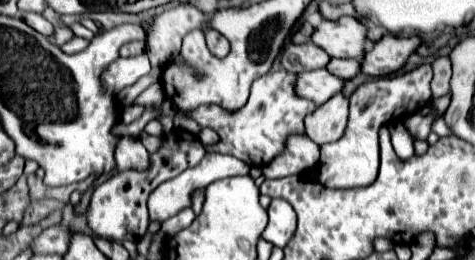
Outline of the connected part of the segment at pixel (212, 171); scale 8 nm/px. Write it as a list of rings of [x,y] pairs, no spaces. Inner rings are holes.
[[[207,152],[203,156],[203,160],[195,166],[195,168],[187,168],[185,172],[181,172],[179,176],[175,176],[173,180],[167,180],[163,184],[159,184],[149,200],[147,200],[147,208],[149,208],[149,220],[151,222],[165,222],[167,218],[179,214],[181,210],[191,206],[191,196],[195,190],[207,188],[211,182],[223,180],[223,178],[231,178],[231,176],[239,176],[239,174],[249,174],[249,166],[245,162],[239,162],[239,158],[231,158],[227,154],[217,154],[217,152]]]

